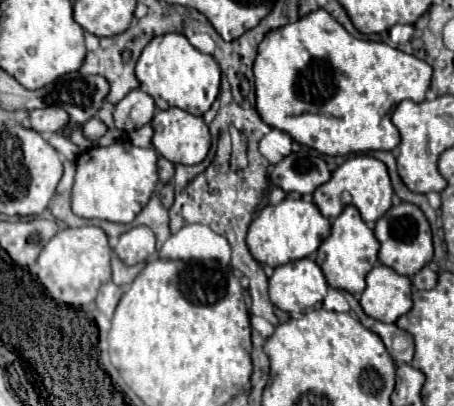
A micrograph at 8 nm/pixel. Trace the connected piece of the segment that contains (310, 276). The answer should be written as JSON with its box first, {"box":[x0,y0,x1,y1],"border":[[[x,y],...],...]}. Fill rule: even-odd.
{"box":[270,258,328,314],"border":[[[300,258],[274,268],[270,278],[270,300],[288,314],[320,306],[328,284],[312,258]]]}

